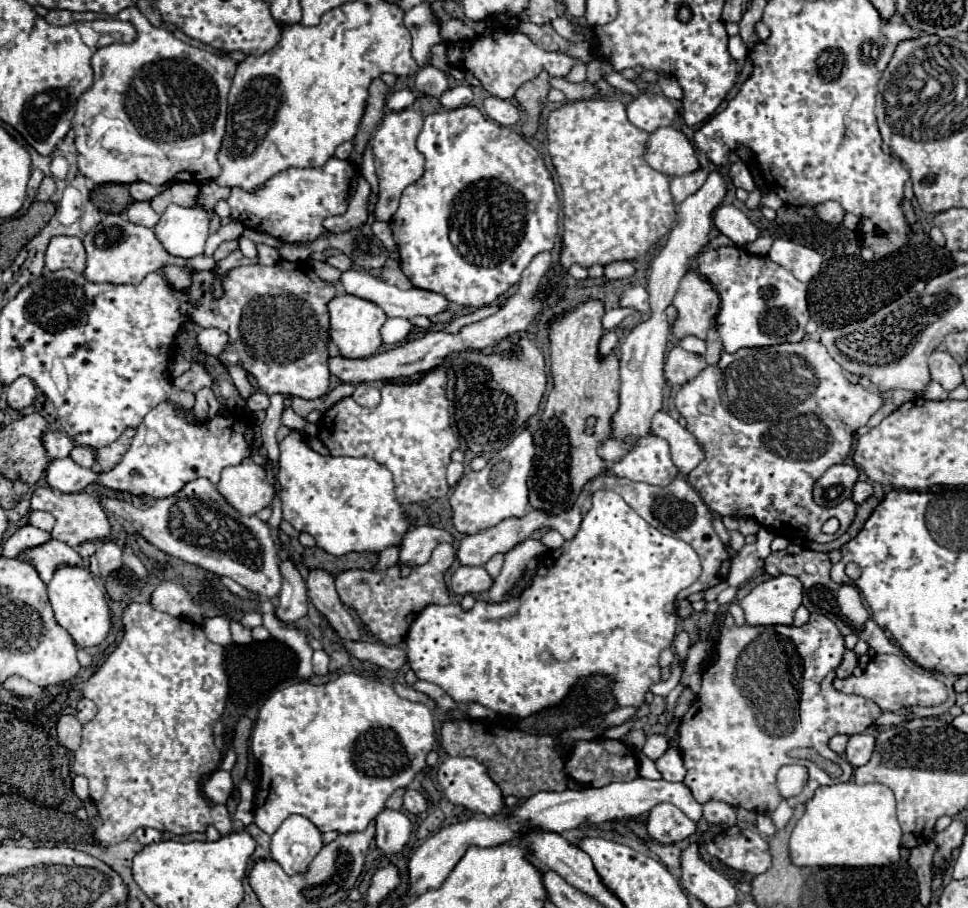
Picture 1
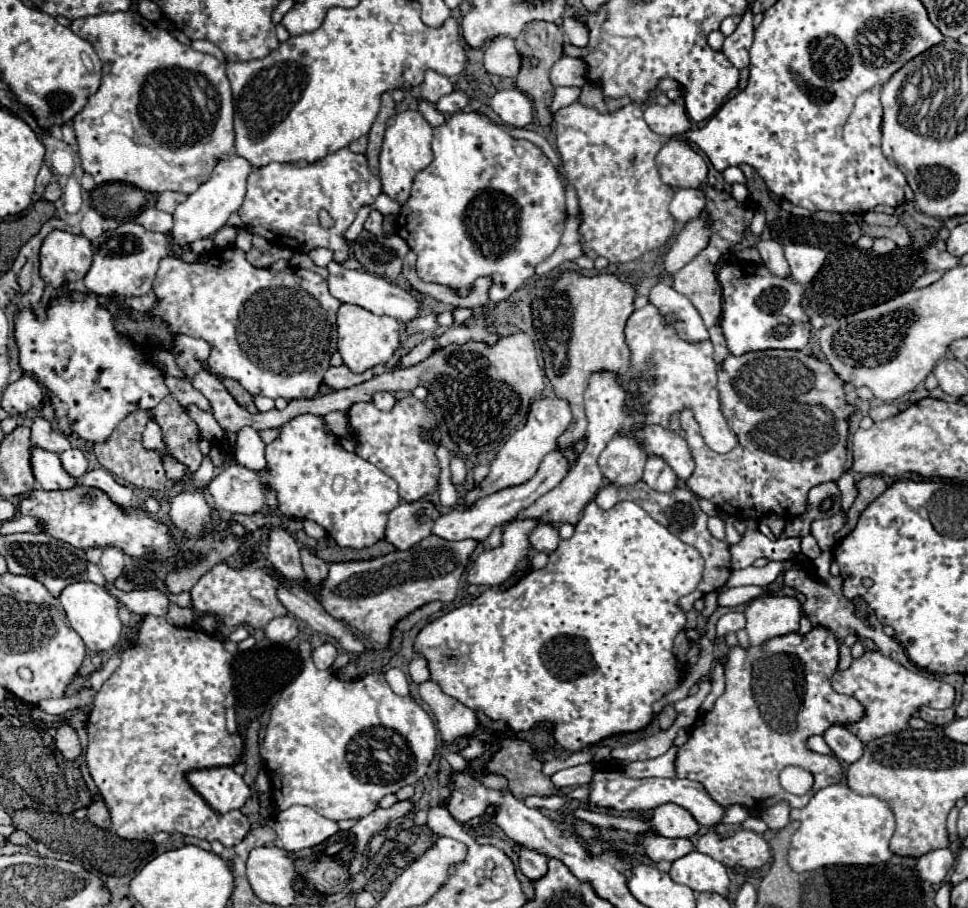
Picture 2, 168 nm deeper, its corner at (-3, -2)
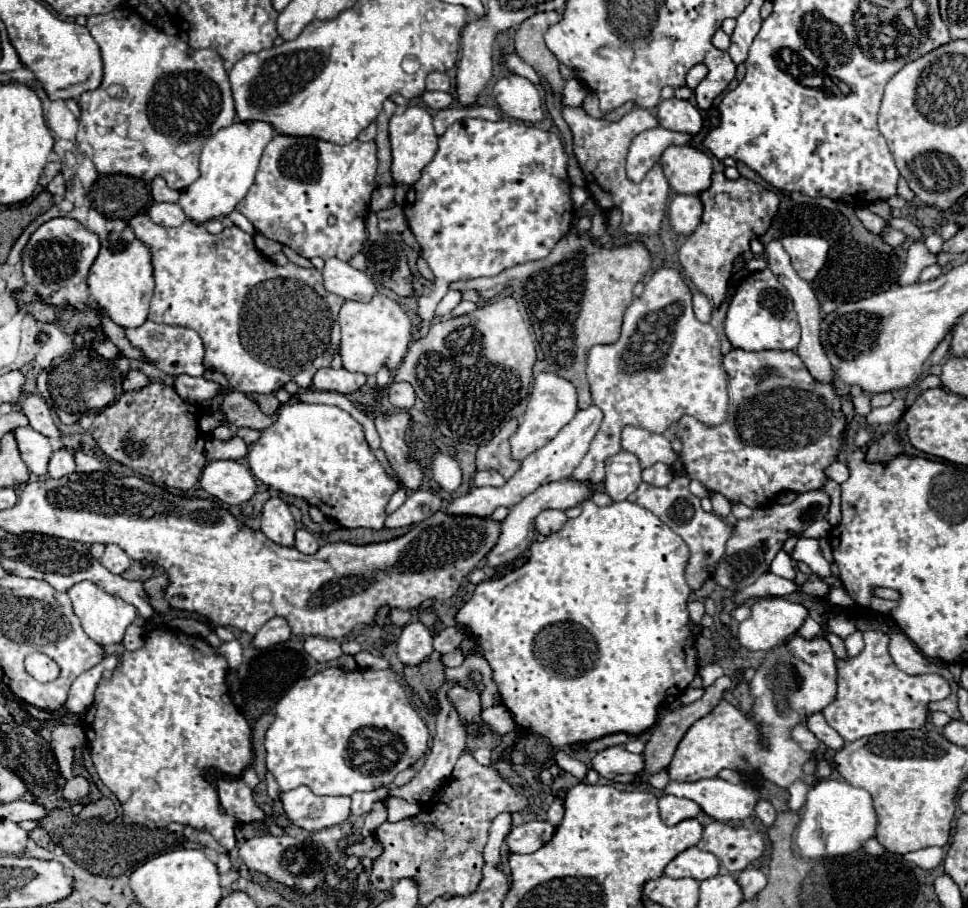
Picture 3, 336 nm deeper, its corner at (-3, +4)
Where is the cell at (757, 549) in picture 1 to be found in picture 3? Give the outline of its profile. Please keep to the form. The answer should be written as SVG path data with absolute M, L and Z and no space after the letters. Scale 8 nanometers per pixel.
M712 493L712 495L710 495L710 501L712 501L712 509L714 509L716 515L720 515L720 517L730 515L730 501L728 501L724 495Z

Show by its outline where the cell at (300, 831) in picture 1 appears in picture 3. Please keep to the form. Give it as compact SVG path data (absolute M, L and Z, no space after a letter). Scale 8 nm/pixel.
M306 785L282 793L284 811L290 821L308 831L344 823L350 815L350 801L346 795L314 795Z

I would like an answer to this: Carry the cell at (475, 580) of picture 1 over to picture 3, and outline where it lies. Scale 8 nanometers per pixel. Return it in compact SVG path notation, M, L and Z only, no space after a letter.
M566 477L566 479L560 479L560 481L552 481L552 483L546 483L542 487L538 487L534 493L526 495L518 505L514 505L508 513L508 517L504 519L502 523L502 533L500 533L500 539L496 543L496 547L488 553L486 561L490 567L496 567L496 565L502 565L502 563L510 563L514 561L522 551L526 551L532 543L532 529L534 529L534 519L540 511L544 509L570 509L574 505L580 505L584 499L590 497L590 493L594 491L594 485L588 483L588 481L576 481L572 477Z

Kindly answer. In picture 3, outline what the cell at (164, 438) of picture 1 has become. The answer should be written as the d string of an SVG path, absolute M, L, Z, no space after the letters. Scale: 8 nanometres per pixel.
M16 427L12 433L16 437L20 455L22 455L24 463L28 465L28 469L34 475L44 477L46 469L48 469L48 459L52 455L52 447L50 447L48 437L40 435L32 427Z

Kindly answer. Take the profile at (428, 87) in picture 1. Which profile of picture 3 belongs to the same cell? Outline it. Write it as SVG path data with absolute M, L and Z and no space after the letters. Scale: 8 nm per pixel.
M434 71L426 77L426 89L428 91L448 91L450 89L450 79L446 73Z

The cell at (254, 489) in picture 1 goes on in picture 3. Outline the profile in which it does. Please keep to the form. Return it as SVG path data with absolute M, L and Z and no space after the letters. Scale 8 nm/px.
M210 461L202 471L200 487L228 505L242 505L256 493L256 479L240 461Z

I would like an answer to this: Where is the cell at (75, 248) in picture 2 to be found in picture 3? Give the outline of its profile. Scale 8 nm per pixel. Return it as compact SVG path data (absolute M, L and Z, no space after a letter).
M56 217L40 225L26 247L22 249L22 273L28 285L34 285L38 299L52 305L58 311L84 311L88 307L88 269L98 257L98 235L88 231L80 221L68 217Z

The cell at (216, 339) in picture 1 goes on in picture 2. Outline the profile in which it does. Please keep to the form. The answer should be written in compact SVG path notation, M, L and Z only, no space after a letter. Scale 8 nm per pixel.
M176 335L174 337L174 347L170 349L172 353L176 353L176 361L180 365L180 369L184 369L186 379L190 381L206 363L212 345L204 339L196 339L196 337L188 337L188 335Z

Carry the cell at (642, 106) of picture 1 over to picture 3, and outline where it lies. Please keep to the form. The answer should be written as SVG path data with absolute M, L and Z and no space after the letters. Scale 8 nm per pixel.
M682 99L662 101L656 107L656 115L658 115L660 125L670 131L696 135L704 127L704 117L692 101L682 101Z

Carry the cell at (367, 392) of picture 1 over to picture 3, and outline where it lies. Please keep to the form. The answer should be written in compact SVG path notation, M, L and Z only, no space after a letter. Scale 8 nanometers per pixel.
M392 383L388 387L388 401L396 407L396 409L402 409L402 411L408 411L412 409L412 405L416 403L416 393L412 389L410 383Z

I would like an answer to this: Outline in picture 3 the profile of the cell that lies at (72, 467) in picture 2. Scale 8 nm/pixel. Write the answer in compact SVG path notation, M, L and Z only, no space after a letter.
M54 451L52 457L50 457L50 463L48 463L48 473L46 477L50 479L60 479L60 477L66 477L70 473L76 471L76 463L72 463L72 455L68 455L68 451Z

